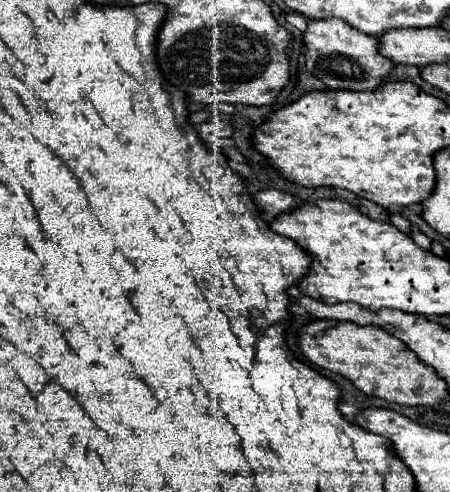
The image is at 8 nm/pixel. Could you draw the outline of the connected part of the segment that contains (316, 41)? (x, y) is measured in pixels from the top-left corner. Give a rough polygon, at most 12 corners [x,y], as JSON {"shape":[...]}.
{"shape":[[311,19],[305,67],[329,89],[375,91],[395,69],[379,37]]}

